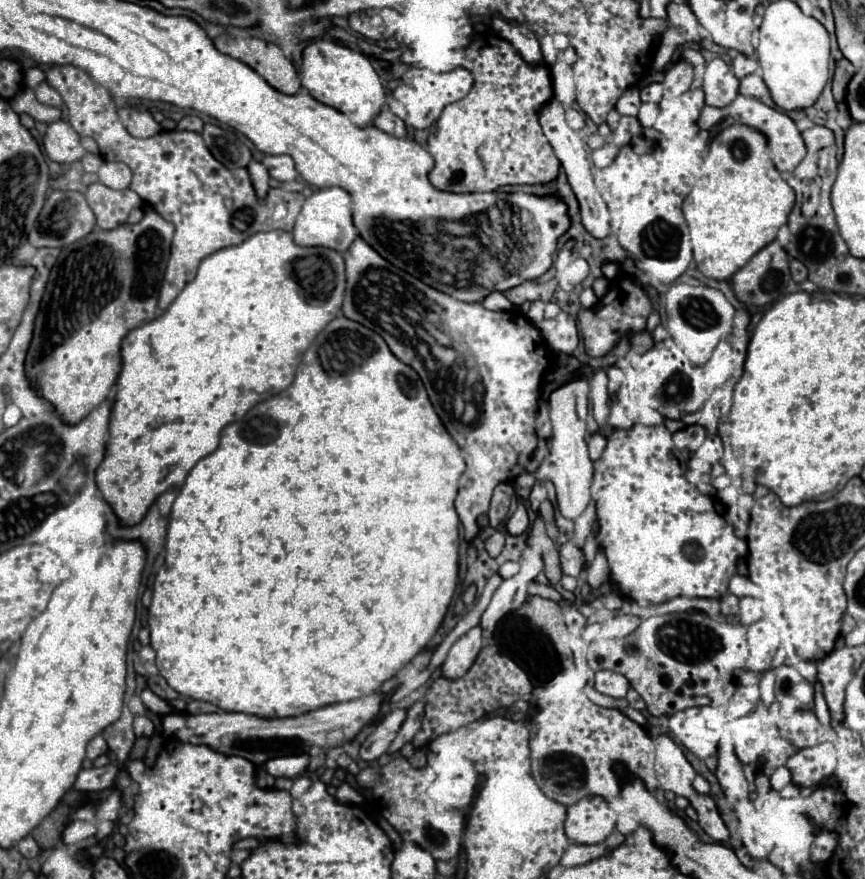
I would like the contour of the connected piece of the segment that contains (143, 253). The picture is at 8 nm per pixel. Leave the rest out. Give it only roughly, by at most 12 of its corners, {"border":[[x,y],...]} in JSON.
{"border":[[172,223],[94,229],[52,267],[24,367],[66,425],[156,317]]}

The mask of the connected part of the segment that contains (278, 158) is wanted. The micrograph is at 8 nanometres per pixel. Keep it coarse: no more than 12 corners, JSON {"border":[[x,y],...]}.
{"border":[[266,155],[270,177],[292,181],[298,171],[290,155]]}

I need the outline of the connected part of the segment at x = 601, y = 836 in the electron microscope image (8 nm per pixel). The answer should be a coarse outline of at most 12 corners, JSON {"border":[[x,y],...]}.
{"border":[[602,797],[568,807],[570,843],[602,843],[616,813]]}

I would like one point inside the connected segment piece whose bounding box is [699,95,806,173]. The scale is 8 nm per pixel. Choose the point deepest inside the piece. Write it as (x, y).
(786, 142)

